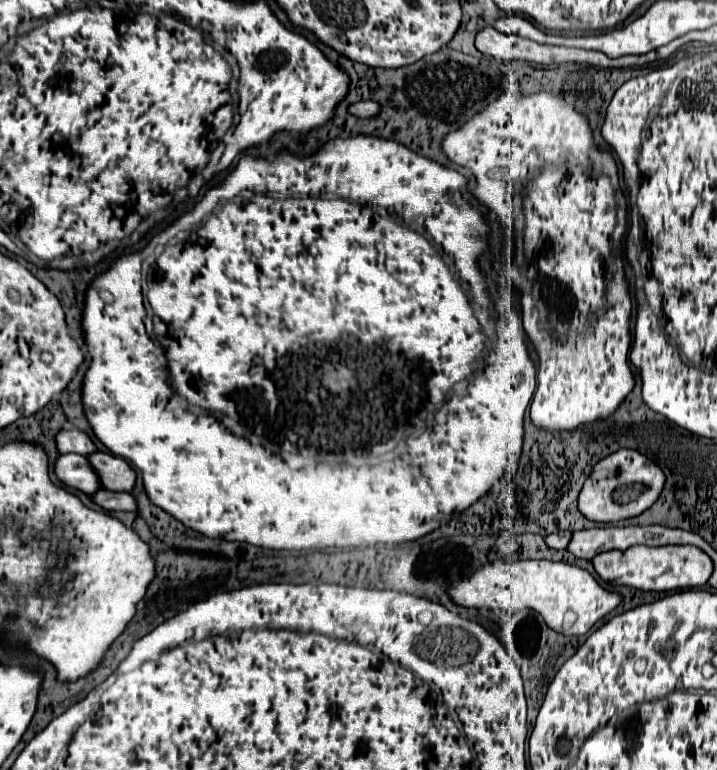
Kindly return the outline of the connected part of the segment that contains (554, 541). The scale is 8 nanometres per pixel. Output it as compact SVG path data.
M560 530L560 532L556 532L556 534L550 534L550 536L546 538L546 544L548 544L550 548L556 548L556 550L566 550L570 538L572 538L572 532L570 532L570 530Z

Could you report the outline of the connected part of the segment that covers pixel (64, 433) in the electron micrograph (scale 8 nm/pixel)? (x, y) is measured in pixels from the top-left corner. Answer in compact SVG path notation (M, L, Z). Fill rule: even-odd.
M64 428L58 432L56 436L56 442L58 442L58 450L60 454L68 454L68 452L76 452L76 454L82 454L82 456L90 456L96 452L96 446L94 442L90 440L90 436L86 432L80 432L76 428Z

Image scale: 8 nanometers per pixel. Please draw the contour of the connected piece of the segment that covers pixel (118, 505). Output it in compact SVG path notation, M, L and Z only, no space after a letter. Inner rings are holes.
M102 490L102 492L94 494L92 498L104 510L126 510L126 512L136 512L138 510L138 502L130 492Z

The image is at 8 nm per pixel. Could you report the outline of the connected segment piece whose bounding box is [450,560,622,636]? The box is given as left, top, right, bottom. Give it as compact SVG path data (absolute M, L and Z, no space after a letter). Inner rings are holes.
M518 560L518 562L494 562L476 570L470 578L452 582L450 598L460 606L472 608L500 608L508 614L514 614L522 608L538 610L546 624L552 630L570 636L586 634L600 618L612 612L622 596L618 592L608 592L604 586L596 582L596 578L574 564L566 562L550 562L550 560ZM566 614L574 614L576 620L570 626L564 626Z

